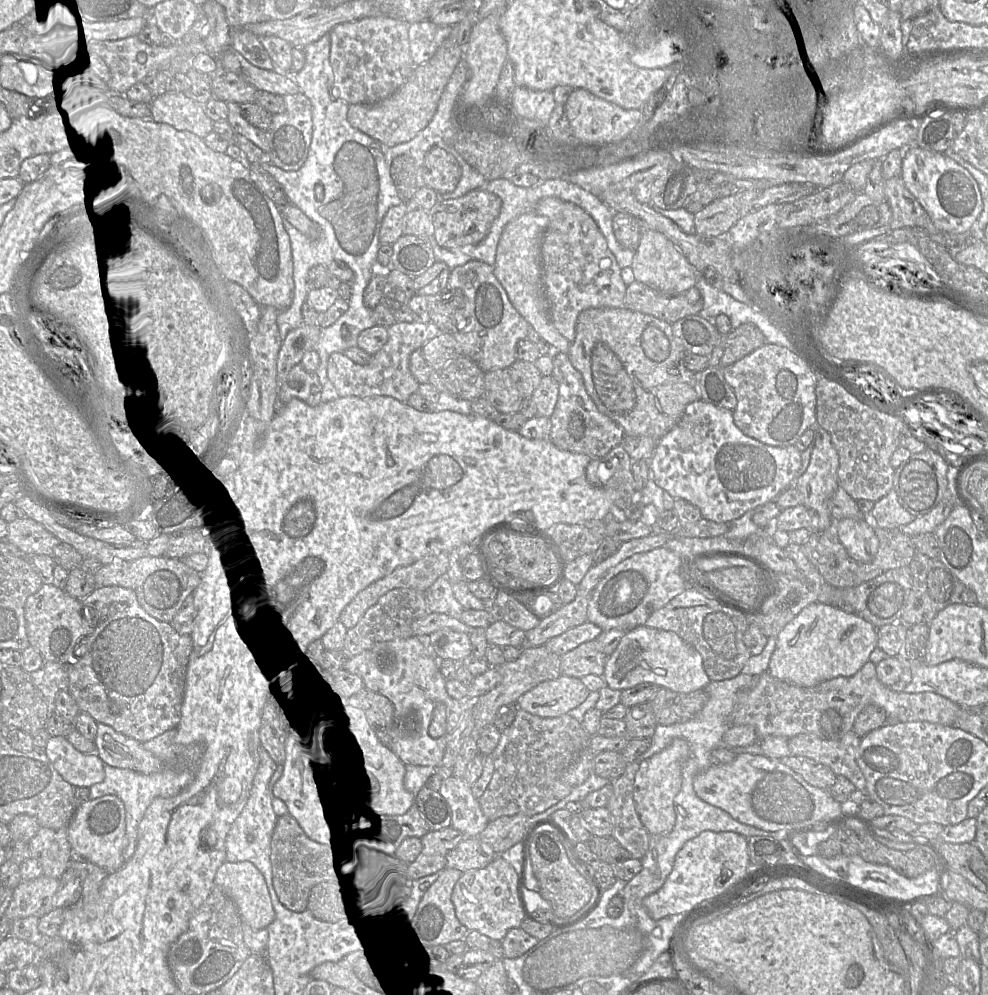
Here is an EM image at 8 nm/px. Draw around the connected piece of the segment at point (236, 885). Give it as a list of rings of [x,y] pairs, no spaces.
[[[225,861],[217,869],[214,882],[234,902],[244,923],[253,928],[262,928],[271,925],[276,919],[277,909],[273,904],[265,878],[251,861]]]

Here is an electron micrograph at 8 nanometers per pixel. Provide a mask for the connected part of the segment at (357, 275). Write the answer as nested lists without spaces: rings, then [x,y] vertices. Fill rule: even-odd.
[[[330,33],[306,45],[302,50],[305,54],[305,64],[292,77],[300,92],[312,105],[312,138],[307,159],[296,171],[283,170],[272,162],[260,165],[283,187],[288,201],[321,227],[319,239],[311,240],[283,218],[283,225],[291,243],[294,293],[291,305],[286,310],[279,311],[276,319],[282,340],[291,330],[303,324],[302,305],[310,290],[307,287],[307,276],[313,266],[328,265],[334,260],[339,260],[346,263],[354,272],[348,310],[332,325],[321,328],[315,345],[320,358],[315,372],[322,386],[321,402],[325,403],[339,397],[327,375],[329,356],[334,352],[342,352],[357,346],[359,334],[376,325],[372,318],[372,309],[364,303],[364,292],[373,274],[388,276],[394,269],[391,267],[391,261],[388,266],[381,266],[377,260],[383,219],[390,207],[399,205],[403,201],[391,174],[392,161],[400,154],[411,154],[416,163],[417,186],[421,188],[425,185],[423,165],[426,153],[433,146],[448,142],[450,135],[456,132],[453,116],[460,94],[469,79],[469,66],[463,57],[441,95],[433,118],[423,130],[407,142],[387,146],[349,123],[347,112],[350,104],[339,98],[334,86],[329,61]],[[317,185],[322,185],[324,188],[324,197],[321,200],[316,197]]]

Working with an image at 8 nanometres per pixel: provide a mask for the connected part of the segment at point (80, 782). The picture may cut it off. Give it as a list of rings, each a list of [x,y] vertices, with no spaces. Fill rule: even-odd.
[[[50,736],[45,753],[56,771],[73,787],[91,787],[104,779],[104,763],[95,754],[78,751],[63,736]]]

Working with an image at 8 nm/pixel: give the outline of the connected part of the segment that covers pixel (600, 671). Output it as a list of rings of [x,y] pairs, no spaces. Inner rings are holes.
[[[597,639],[582,643],[560,657],[561,675],[579,679],[591,674],[603,677],[607,658],[608,657],[600,651]]]

